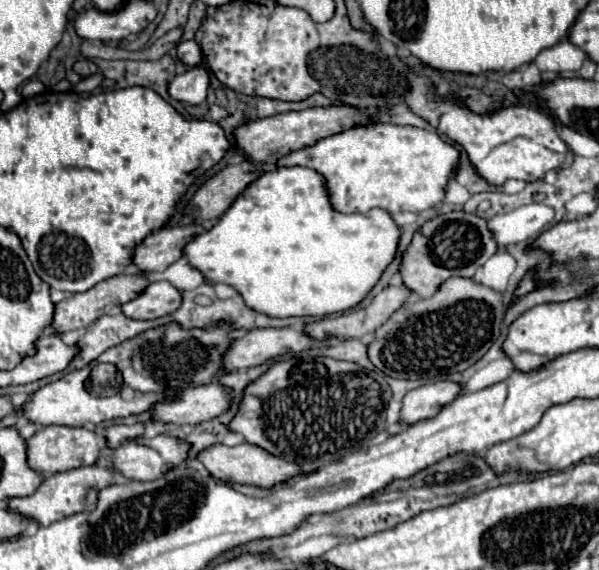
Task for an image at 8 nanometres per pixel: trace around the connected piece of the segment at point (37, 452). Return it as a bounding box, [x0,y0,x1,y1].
[26,425,106,477]

